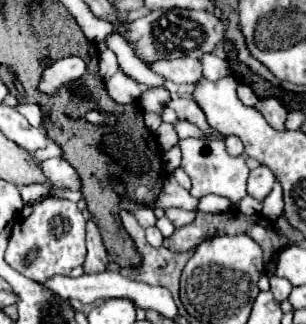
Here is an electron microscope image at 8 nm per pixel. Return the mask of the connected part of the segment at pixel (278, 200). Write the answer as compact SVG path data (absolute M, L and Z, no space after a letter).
M276 183L274 189L270 191L270 195L264 199L264 209L262 209L262 213L264 213L268 219L274 221L274 219L280 215L282 207L284 207L284 201L282 201L282 187L280 187L280 183Z

